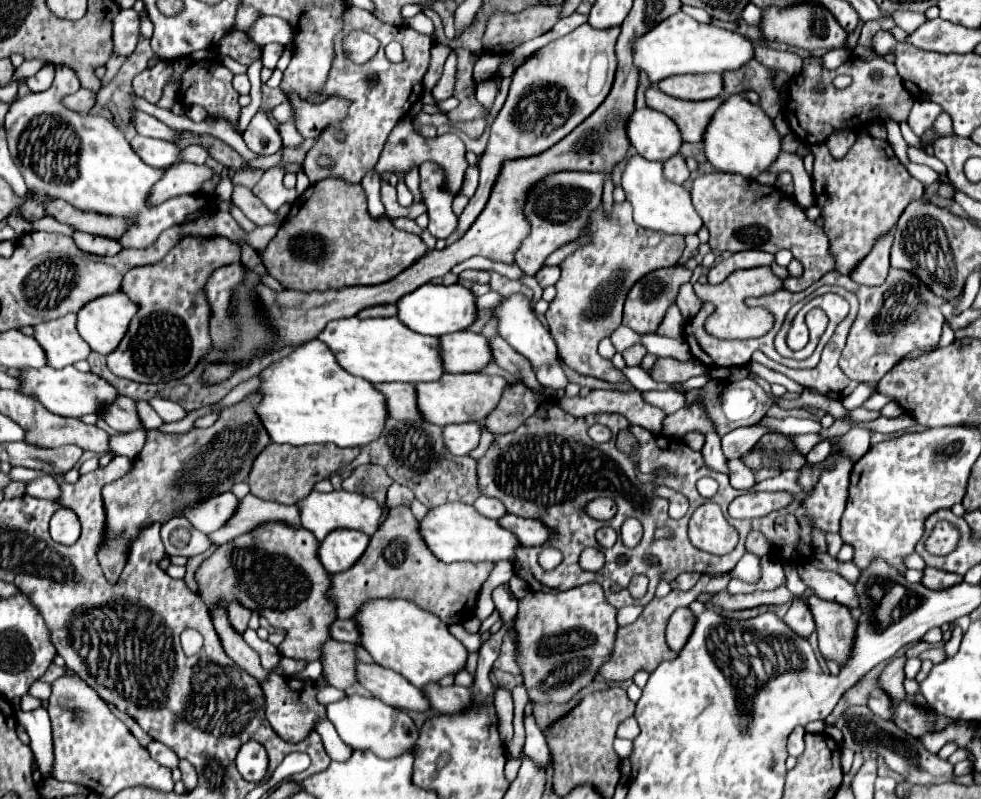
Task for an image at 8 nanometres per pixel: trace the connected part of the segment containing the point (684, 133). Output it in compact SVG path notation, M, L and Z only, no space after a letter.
M651 86L645 92L647 106L669 116L677 124L683 142L701 142L701 132L705 132L705 124L709 124L709 116L713 116L713 110L717 110L717 104L721 104L721 100L723 98L701 102L679 100L663 94L657 86Z

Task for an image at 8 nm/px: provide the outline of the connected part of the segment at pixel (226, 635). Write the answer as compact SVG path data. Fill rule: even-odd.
M217 608L217 612L213 612L213 626L217 630L217 636L221 640L221 646L225 650L225 654L247 674L251 674L253 678L257 678L259 682L265 680L265 676L269 674L263 666L261 666L259 655L243 640L243 636L233 632L233 628L229 628L229 620L227 620L227 610Z

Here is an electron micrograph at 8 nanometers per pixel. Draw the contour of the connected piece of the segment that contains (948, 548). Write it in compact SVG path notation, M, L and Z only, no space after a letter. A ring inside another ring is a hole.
M937 522L929 538L925 540L925 550L935 556L947 556L959 544L959 530L949 522Z

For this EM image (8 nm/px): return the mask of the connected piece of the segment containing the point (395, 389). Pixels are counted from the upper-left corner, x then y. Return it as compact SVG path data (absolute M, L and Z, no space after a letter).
M377 384L375 386L383 396L389 410L389 416L395 420L413 420L421 422L421 414L417 412L417 396L413 384Z

